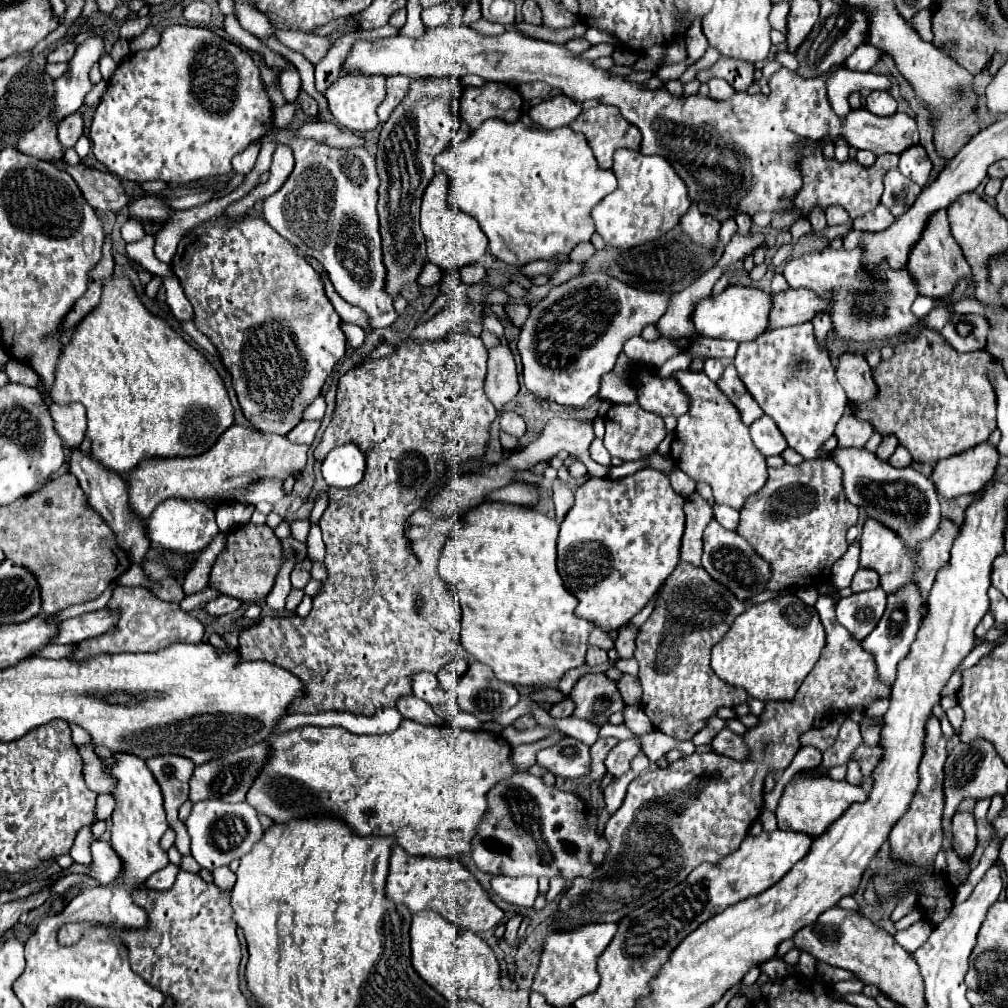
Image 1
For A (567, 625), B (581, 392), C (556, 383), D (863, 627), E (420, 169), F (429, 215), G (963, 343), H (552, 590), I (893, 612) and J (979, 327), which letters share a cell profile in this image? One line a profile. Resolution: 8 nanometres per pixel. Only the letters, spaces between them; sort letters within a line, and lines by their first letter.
A H
B C
D
E
F
G J
I

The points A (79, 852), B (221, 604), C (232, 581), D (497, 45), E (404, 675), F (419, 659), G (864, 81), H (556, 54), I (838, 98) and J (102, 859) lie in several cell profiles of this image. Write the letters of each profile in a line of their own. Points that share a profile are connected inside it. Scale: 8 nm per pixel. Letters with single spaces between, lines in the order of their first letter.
A
B
C
D H
E F
G I
J

